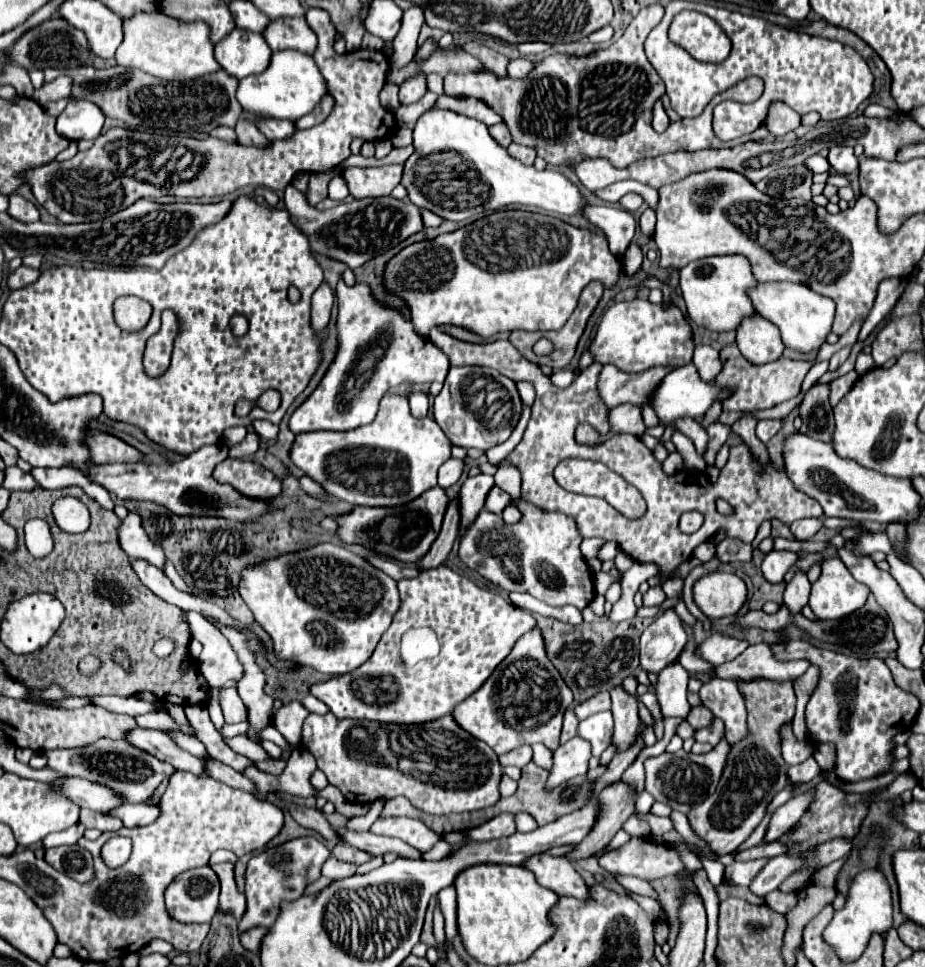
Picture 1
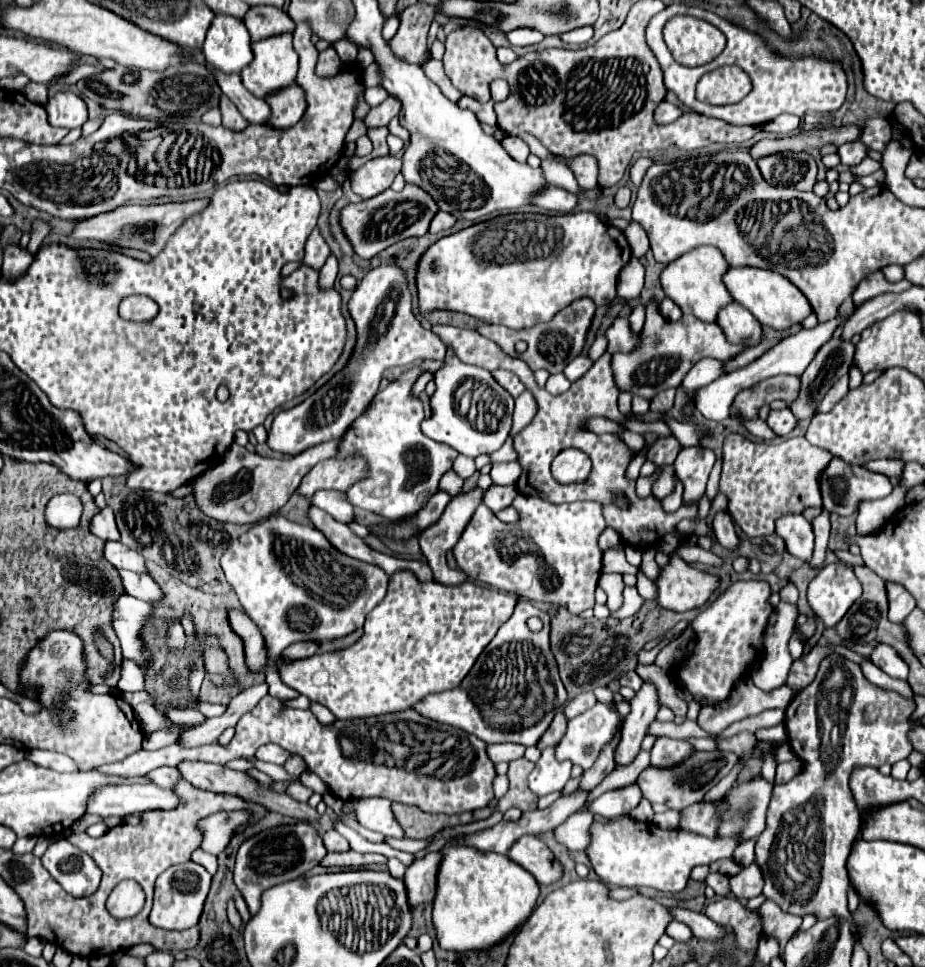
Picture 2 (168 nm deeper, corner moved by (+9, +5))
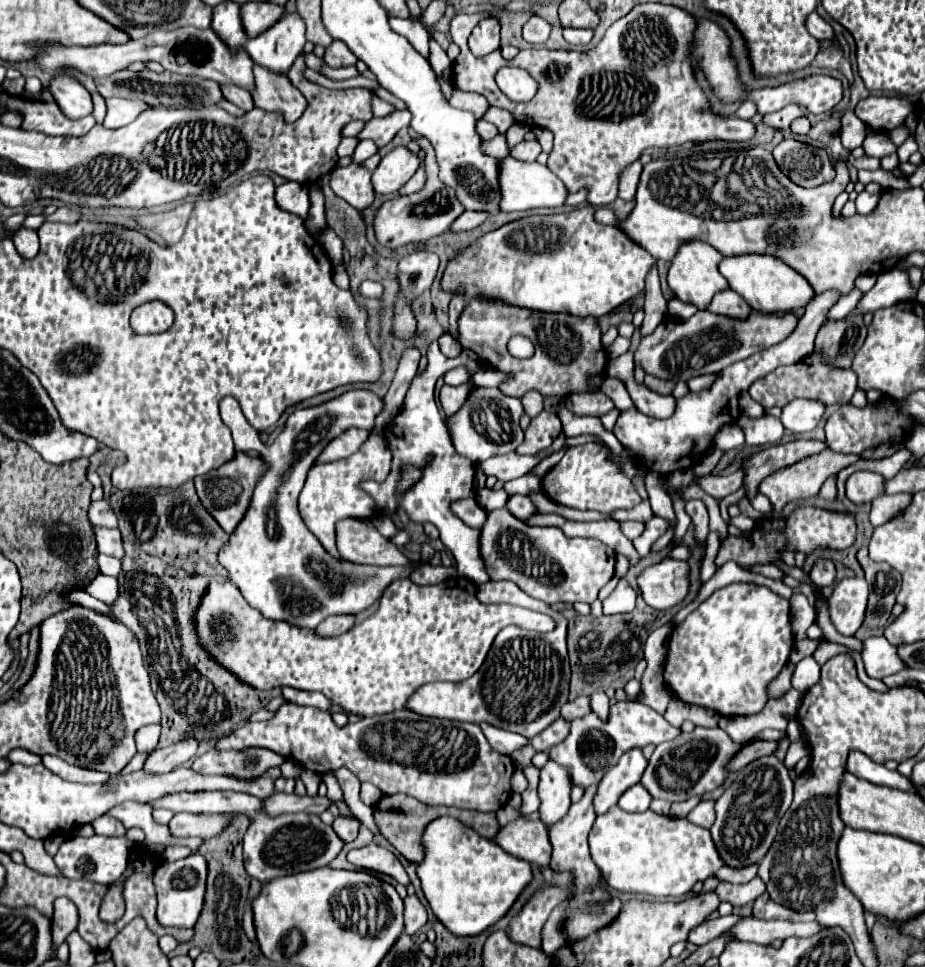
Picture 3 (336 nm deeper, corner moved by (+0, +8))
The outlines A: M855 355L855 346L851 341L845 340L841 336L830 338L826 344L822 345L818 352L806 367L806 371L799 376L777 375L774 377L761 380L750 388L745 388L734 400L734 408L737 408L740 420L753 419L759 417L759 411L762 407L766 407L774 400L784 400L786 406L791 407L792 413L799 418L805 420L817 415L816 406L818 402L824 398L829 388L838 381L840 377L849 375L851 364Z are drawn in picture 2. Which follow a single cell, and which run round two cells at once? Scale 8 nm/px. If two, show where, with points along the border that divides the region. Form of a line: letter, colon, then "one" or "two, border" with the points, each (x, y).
A: two, border (799, 377), (798, 395), (791, 404), (791, 407)

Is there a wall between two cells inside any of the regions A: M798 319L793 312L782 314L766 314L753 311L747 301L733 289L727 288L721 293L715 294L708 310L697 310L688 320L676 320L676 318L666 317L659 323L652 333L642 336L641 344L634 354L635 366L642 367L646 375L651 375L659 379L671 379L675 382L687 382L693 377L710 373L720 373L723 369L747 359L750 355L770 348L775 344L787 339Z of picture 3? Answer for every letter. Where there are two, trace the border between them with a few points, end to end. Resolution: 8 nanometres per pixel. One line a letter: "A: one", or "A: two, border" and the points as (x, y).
A: two, border (707, 310), (740, 319), (745, 319), (753, 311)

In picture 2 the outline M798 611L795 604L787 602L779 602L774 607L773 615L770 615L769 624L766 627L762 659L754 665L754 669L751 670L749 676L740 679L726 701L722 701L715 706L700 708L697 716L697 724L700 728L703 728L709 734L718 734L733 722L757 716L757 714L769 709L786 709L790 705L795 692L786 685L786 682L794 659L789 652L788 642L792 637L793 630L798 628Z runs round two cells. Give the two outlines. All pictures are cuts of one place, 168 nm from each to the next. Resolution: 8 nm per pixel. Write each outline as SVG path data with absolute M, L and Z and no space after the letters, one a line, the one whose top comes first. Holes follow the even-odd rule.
M779 602L770 615L763 657L749 674L754 685L767 694L786 685L794 661L788 642L793 630L798 628L798 611L795 604Z
M751 677L740 679L726 701L715 706L700 708L697 724L709 734L723 732L733 722L751 718L769 709L786 709L795 695L788 685L772 692L763 692L752 682Z

